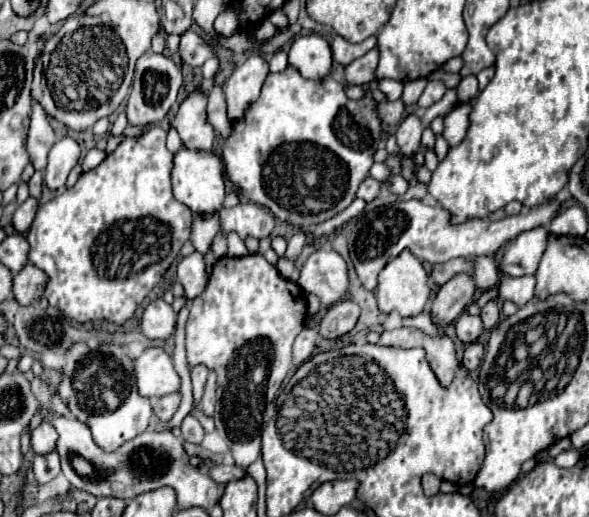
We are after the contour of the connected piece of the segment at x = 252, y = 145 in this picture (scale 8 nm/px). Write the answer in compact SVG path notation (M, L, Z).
M288 66L284 72L270 72L258 100L246 108L242 118L232 122L232 132L222 146L222 162L228 180L240 196L268 208L276 220L296 228L308 230L336 216L356 198L356 190L368 176L374 164L372 156L382 140L382 122L378 118L376 100L372 98L374 88L376 82L370 82L370 88L360 100L350 100L344 92L344 84L332 76L308 80L302 78L294 66Z

